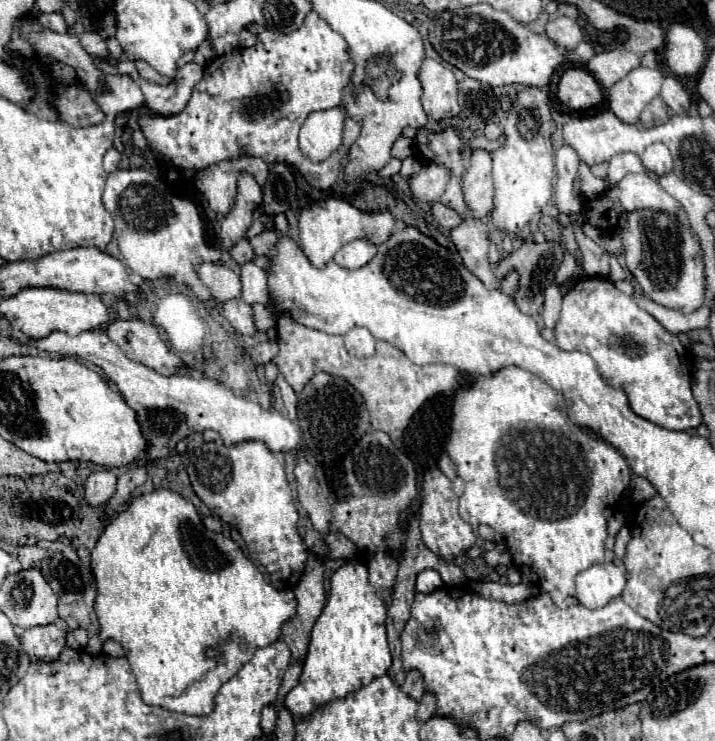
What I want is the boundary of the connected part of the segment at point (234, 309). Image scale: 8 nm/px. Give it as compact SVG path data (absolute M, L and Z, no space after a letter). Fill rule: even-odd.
M229 300L223 304L223 316L239 334L255 334L257 328L253 324L253 310L249 304L241 300Z

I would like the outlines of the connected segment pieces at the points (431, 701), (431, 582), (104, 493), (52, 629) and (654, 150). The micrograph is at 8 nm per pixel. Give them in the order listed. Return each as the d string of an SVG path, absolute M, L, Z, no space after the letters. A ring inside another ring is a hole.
M425 692L419 700L419 712L417 712L417 718L421 722L429 720L433 714L435 714L435 708L437 708L437 698L433 692Z
M423 570L417 576L415 591L416 593L429 594L429 592L435 592L437 588L441 588L441 586L443 586L443 580L435 570Z
M109 470L93 472L85 482L85 502L89 506L103 506L115 492L117 476Z
M55 624L35 626L25 630L21 644L29 658L41 662L55 662L65 646L65 632L59 630Z
M655 142L655 144L647 146L645 152L641 154L641 160L643 160L645 168L657 176L673 172L673 158L671 158L669 148L663 142Z

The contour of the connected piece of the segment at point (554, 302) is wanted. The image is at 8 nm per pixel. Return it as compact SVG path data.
M555 284L545 290L545 306L543 306L543 322L547 328L555 328L561 310L561 292Z

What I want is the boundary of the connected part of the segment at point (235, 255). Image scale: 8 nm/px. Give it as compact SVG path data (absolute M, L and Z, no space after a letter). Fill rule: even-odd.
M245 238L245 242L237 242L237 244L229 250L229 254L231 254L231 258L233 258L237 264L245 264L245 262L251 262L251 260L253 260L253 248L251 248L251 244L247 242L247 238Z

